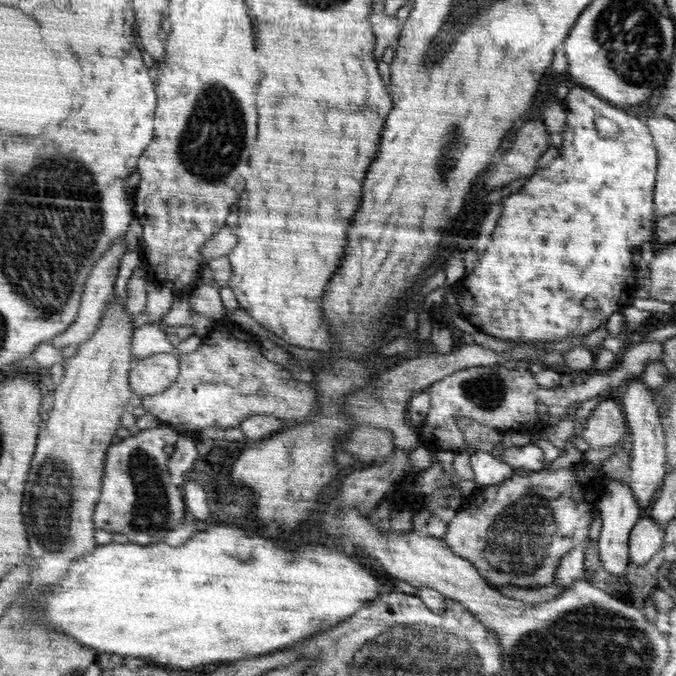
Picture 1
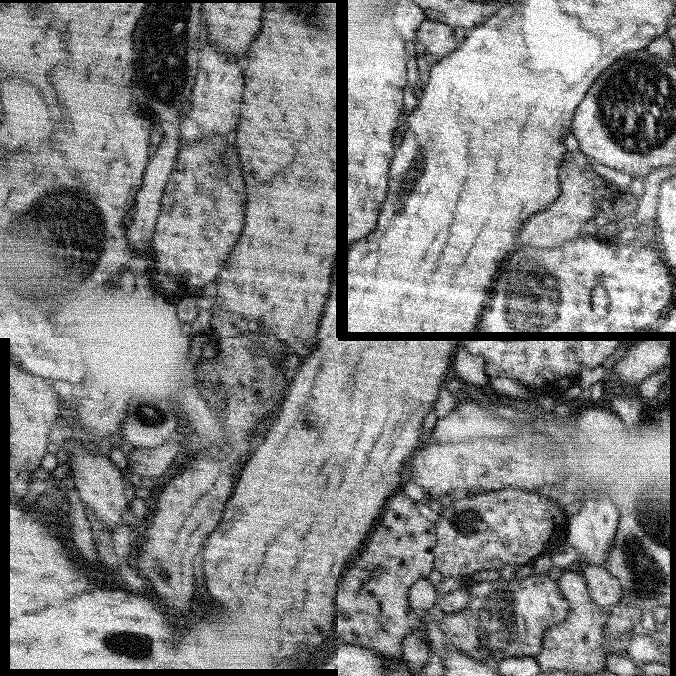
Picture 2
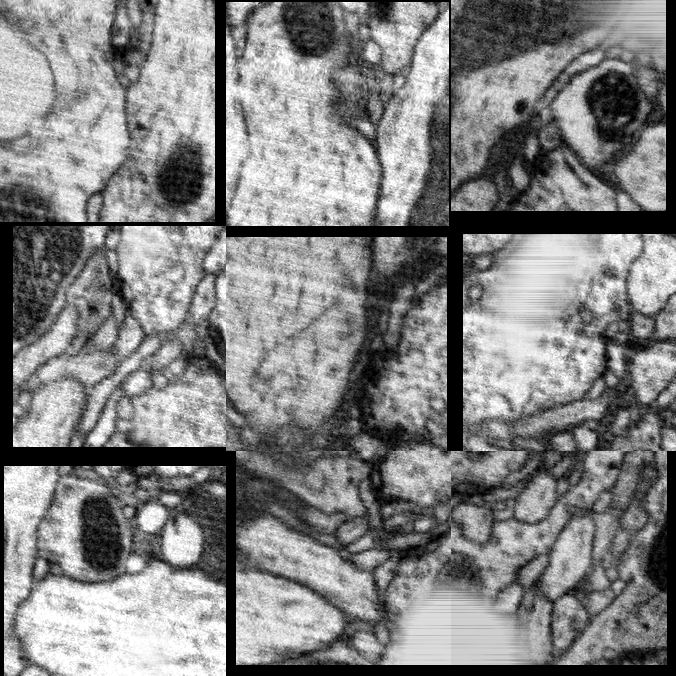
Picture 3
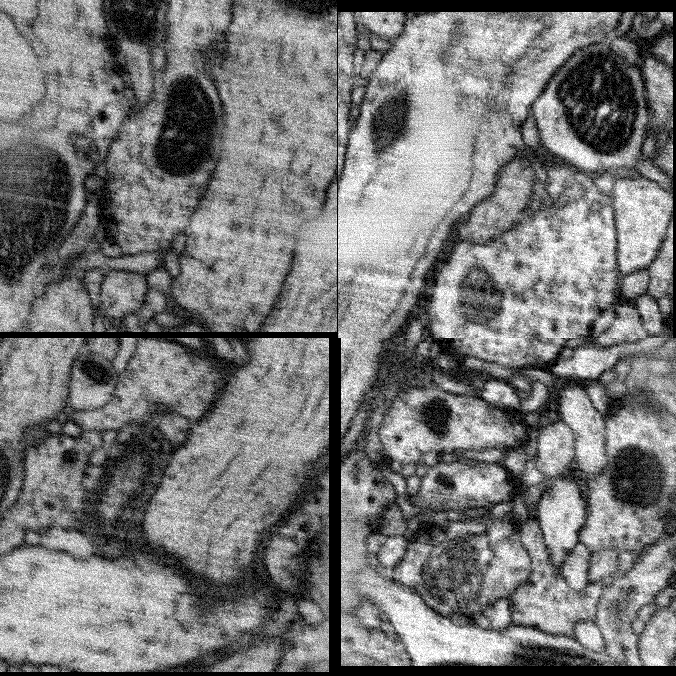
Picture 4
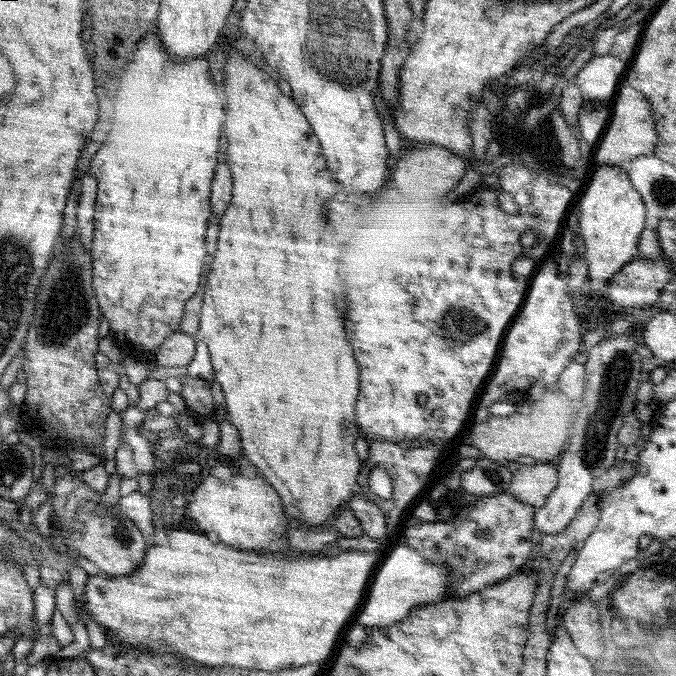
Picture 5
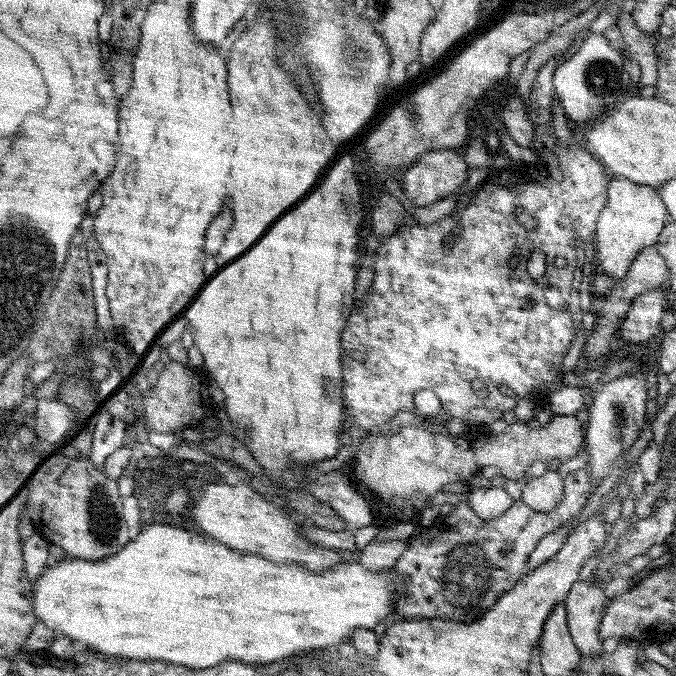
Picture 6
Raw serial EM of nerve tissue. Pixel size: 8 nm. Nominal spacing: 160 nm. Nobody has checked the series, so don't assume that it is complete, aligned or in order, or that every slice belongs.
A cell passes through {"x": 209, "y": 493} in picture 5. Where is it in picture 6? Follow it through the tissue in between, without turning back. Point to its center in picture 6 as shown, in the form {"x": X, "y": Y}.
{"x": 238, "y": 516}

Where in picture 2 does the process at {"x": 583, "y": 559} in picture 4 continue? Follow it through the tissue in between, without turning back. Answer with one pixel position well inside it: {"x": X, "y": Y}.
{"x": 605, "y": 589}

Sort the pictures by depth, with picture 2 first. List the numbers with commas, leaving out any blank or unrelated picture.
2, 4, 1, 3, 6, 5

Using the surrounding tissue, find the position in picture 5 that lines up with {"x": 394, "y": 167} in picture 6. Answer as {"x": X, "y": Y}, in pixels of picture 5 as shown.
{"x": 407, "y": 171}

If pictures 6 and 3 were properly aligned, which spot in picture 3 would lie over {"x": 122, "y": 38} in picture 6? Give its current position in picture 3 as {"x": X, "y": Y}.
{"x": 126, "y": 40}

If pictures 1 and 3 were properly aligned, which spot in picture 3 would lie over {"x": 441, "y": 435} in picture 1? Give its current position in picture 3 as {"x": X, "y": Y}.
{"x": 396, "y": 480}

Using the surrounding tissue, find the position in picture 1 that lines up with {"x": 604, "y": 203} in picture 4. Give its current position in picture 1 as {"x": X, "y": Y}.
{"x": 639, "y": 142}

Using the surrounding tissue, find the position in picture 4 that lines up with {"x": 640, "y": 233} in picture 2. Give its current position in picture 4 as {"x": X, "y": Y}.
{"x": 591, "y": 229}

